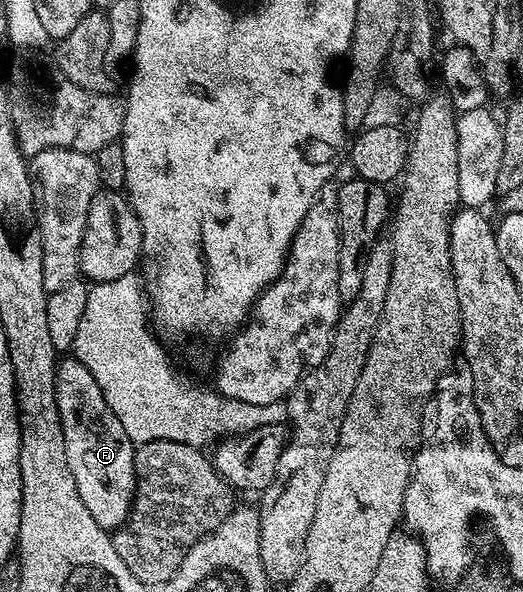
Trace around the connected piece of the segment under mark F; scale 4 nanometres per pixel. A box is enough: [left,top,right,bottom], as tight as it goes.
[54,356,136,530]

